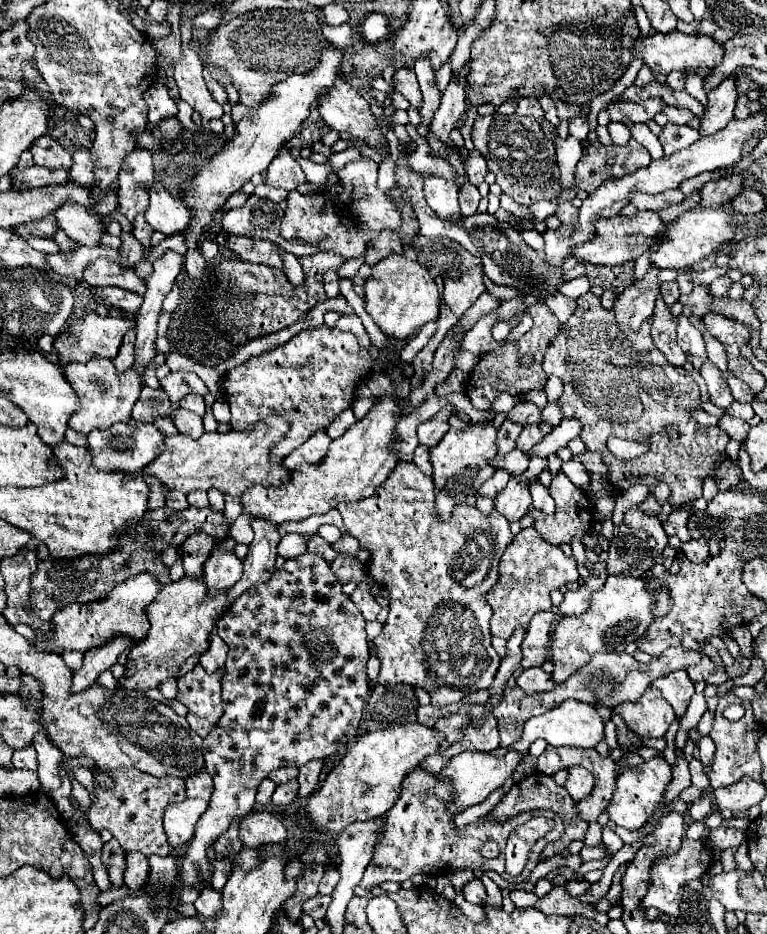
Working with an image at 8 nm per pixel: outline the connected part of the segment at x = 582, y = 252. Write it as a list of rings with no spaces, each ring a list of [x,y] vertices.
[[[653,210],[637,212],[635,216],[615,216],[607,218],[607,222],[595,222],[595,238],[585,242],[583,246],[575,246],[571,256],[581,260],[583,264],[597,264],[597,266],[617,266],[629,260],[635,260],[645,250],[649,250],[653,238],[663,230],[663,220]]]

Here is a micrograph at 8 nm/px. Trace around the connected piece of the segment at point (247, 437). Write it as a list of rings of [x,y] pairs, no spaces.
[[[271,414],[265,420],[259,420],[257,426],[241,432],[205,432],[199,440],[179,436],[165,438],[165,450],[145,468],[149,474],[157,476],[169,490],[177,488],[185,494],[193,490],[217,488],[223,494],[239,496],[243,490],[249,490],[255,484],[281,486],[291,472],[283,464],[271,464],[271,446],[281,442],[287,436],[289,422],[287,414]]]

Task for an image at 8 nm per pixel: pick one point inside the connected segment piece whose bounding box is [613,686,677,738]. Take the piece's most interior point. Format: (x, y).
(651, 715)

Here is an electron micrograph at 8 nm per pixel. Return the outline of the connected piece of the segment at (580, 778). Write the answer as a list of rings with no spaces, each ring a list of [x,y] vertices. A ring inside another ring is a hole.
[[[571,766],[569,768],[569,778],[565,782],[565,788],[567,788],[569,796],[575,802],[583,800],[593,790],[593,774],[587,768],[583,768],[583,766]]]

